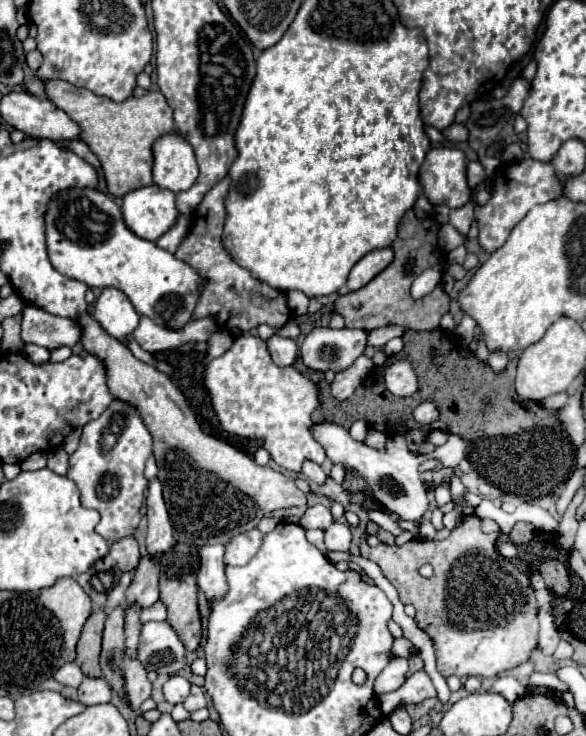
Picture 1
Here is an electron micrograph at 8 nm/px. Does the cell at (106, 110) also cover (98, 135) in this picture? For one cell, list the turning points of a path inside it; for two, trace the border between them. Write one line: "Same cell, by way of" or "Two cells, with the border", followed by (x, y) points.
Same cell, by way of (95, 121)

